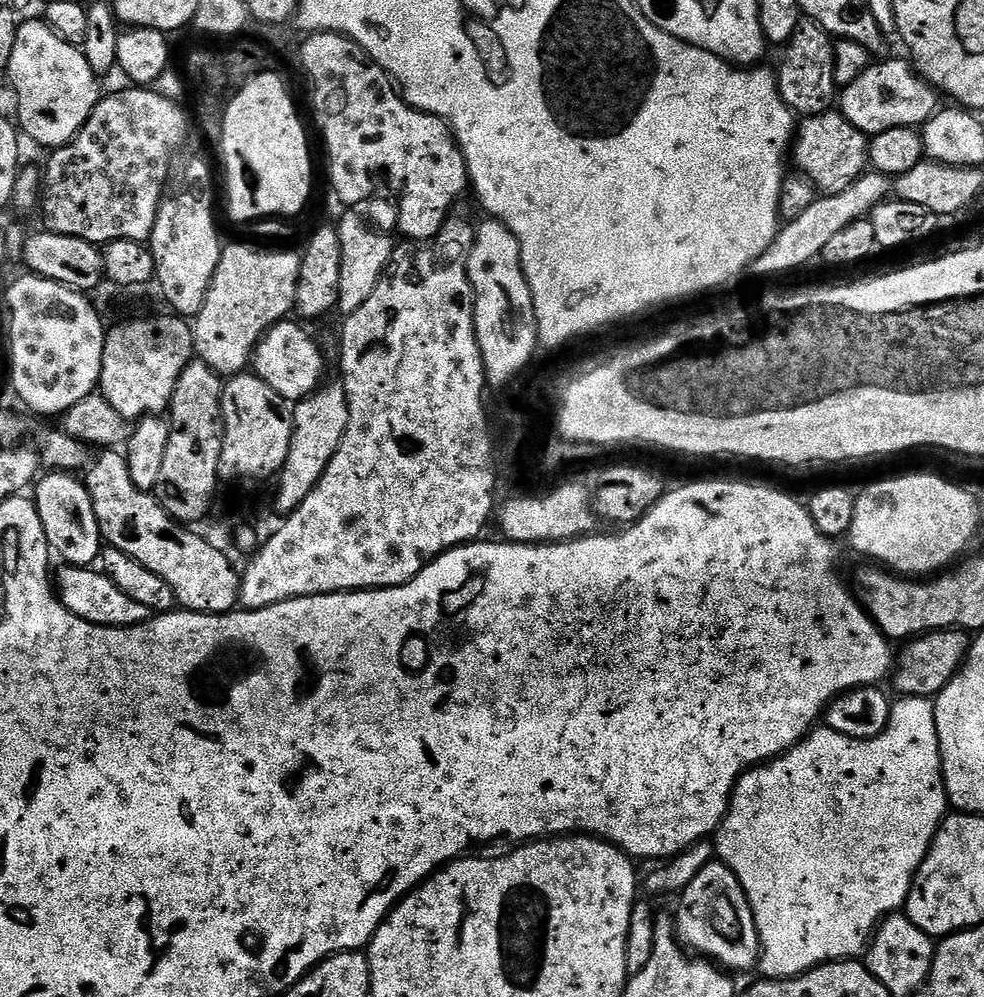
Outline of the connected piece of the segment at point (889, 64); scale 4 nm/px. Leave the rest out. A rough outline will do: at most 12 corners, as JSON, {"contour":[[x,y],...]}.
{"contour":[[884,58],[843,85],[838,110],[869,138],[919,129],[936,89]]}

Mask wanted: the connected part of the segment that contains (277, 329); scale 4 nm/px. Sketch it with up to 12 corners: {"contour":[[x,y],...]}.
{"contour":[[299,323],[269,328],[254,372],[289,402],[321,387],[324,356]]}

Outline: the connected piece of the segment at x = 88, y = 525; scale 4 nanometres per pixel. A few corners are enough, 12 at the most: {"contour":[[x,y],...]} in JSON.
{"contour":[[49,471],[34,499],[49,549],[95,565],[102,537],[87,483]]}

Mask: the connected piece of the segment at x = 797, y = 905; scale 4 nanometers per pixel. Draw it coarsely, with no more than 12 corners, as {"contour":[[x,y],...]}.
{"contour":[[936,706],[817,726],[714,833],[788,980],[869,947],[950,805]]}

